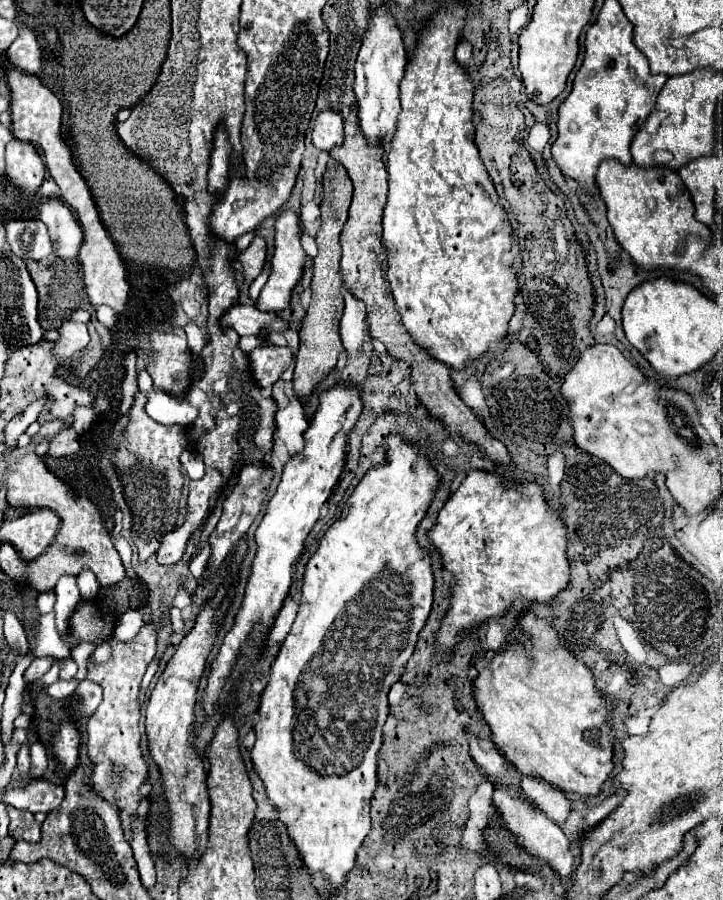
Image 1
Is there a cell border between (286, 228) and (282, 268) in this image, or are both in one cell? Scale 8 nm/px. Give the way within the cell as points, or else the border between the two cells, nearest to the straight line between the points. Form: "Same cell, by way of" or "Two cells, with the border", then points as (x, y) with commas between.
Same cell, by way of (284, 247)

